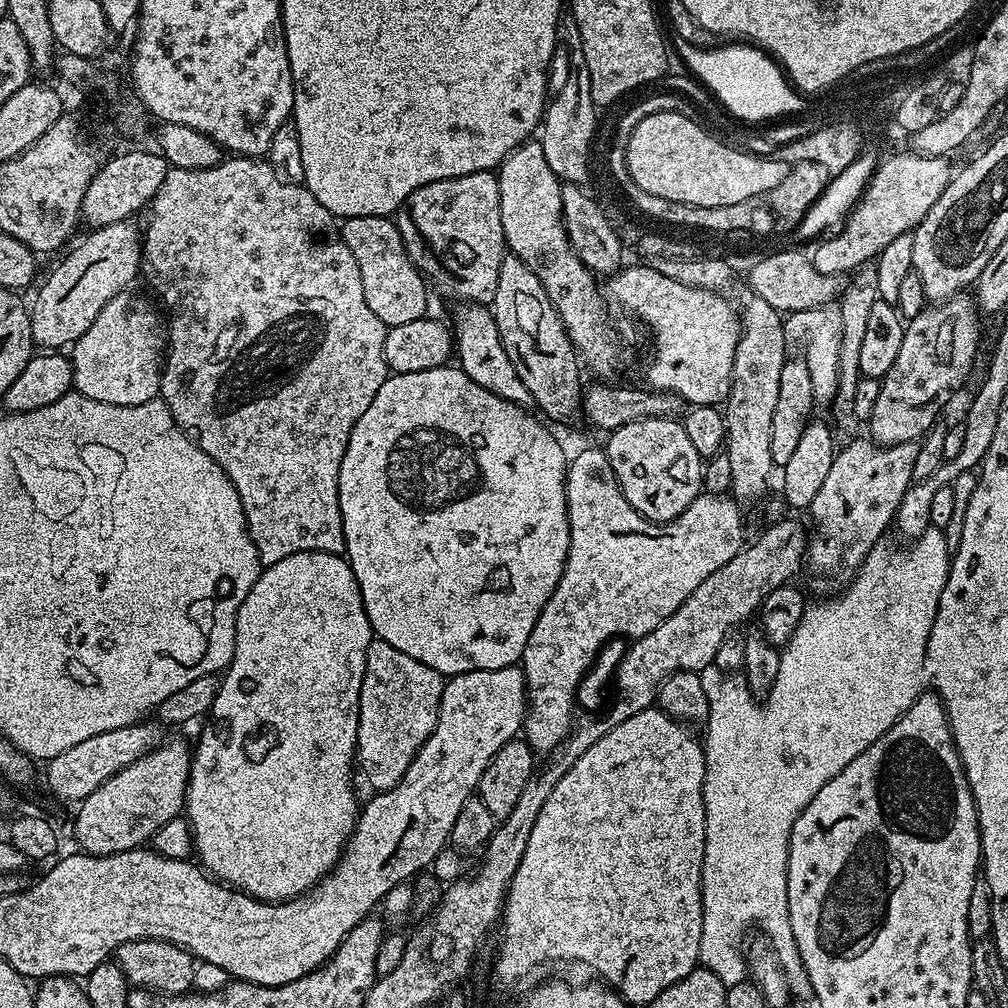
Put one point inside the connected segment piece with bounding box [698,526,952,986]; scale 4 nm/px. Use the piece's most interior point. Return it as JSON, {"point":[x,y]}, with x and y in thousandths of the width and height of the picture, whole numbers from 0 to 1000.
{"point":[848,659]}

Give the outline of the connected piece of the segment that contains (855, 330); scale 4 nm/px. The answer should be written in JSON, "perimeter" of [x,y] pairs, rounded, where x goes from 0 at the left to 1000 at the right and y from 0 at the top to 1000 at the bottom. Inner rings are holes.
{"perimeter":[[[862,260],[854,262],[848,270],[844,271],[842,282],[836,285],[835,291],[831,296],[831,305],[835,315],[835,343],[833,344],[833,351],[831,355],[831,379],[829,380],[829,391],[827,394],[827,406],[829,410],[826,411],[824,420],[827,422],[827,433],[830,438],[840,438],[850,432],[849,429],[855,425],[855,419],[847,411],[847,391],[851,387],[851,379],[854,377],[853,360],[851,354],[855,352],[855,338],[859,332],[859,323],[861,322],[861,313],[863,308],[867,305],[867,300],[873,297],[873,289],[871,288],[871,268],[868,261]]]}

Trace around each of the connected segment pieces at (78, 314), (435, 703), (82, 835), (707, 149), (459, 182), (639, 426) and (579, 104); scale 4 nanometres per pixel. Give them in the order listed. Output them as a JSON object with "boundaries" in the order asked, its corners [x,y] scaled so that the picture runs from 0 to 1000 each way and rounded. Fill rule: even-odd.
{"boundaries":[[[[122,218],[88,229],[87,234],[49,272],[41,284],[34,300],[31,299],[31,333],[33,340],[46,347],[58,347],[73,341],[89,325],[93,316],[101,310],[101,305],[119,290],[130,285],[131,278],[140,273],[139,253],[142,250],[141,230],[136,219]]],[[[370,634],[363,649],[353,733],[355,762],[361,765],[361,774],[370,787],[395,780],[399,768],[407,764],[407,756],[411,756],[435,716],[441,678],[441,672],[423,661],[423,657],[415,657],[415,653],[407,653],[407,649],[399,649],[399,645]]],[[[164,733],[159,741],[140,754],[129,756],[117,768],[105,772],[93,788],[78,795],[75,833],[78,844],[89,849],[108,849],[146,838],[165,815],[183,806],[183,782],[191,743],[183,734]]],[[[675,112],[647,113],[629,125],[625,141],[619,149],[619,160],[625,177],[653,196],[678,202],[728,204],[750,193],[768,188],[782,172],[782,160],[769,154],[750,154],[741,149],[734,151],[709,139],[703,128],[690,124]]],[[[485,169],[427,181],[408,190],[391,214],[409,261],[430,283],[433,281],[438,289],[453,294],[451,297],[456,300],[487,303],[494,285],[494,270],[502,253],[502,243],[492,176],[493,172]]],[[[641,415],[625,419],[621,423],[610,425],[602,437],[603,457],[613,474],[613,482],[621,498],[625,498],[625,502],[629,502],[629,506],[636,508],[641,515],[649,516],[653,520],[662,520],[664,516],[673,514],[677,506],[681,506],[681,502],[685,502],[685,498],[688,498],[688,494],[695,491],[699,461],[692,446],[688,446],[688,440],[685,439],[685,435],[674,416]]],[[[574,46],[566,49],[567,65],[563,78],[556,91],[549,94],[540,117],[537,120],[534,141],[538,145],[542,161],[559,182],[578,184],[583,175],[583,155],[585,143],[591,129],[593,105],[585,93],[584,67]],[[537,134],[537,135],[536,135]]]]}

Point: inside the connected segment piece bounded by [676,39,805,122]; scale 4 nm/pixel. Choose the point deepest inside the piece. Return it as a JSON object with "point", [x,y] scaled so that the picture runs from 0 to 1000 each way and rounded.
{"point":[740,78]}

